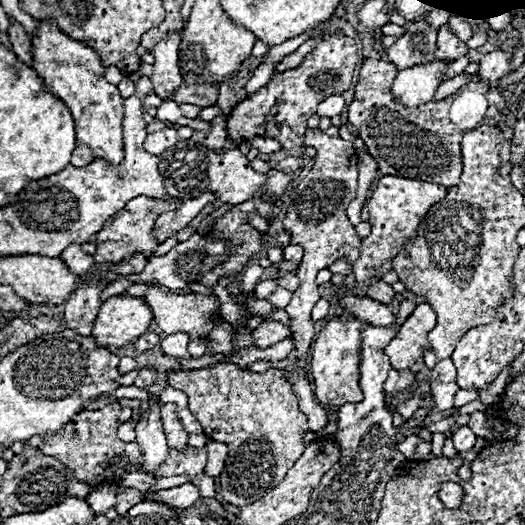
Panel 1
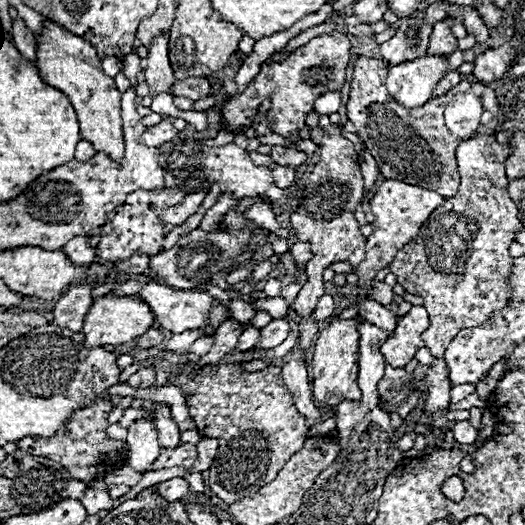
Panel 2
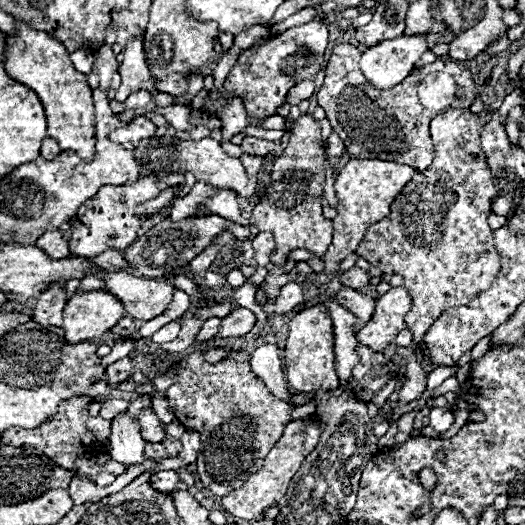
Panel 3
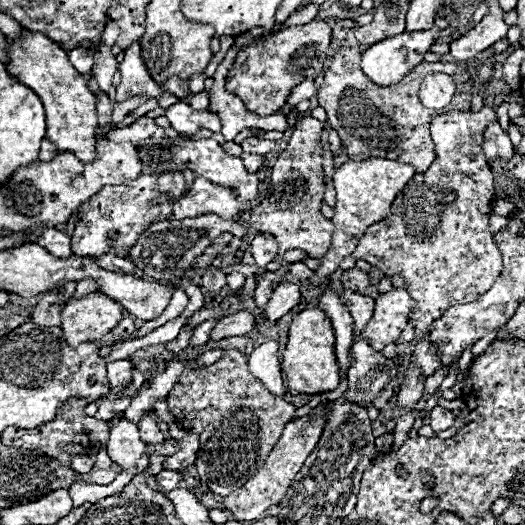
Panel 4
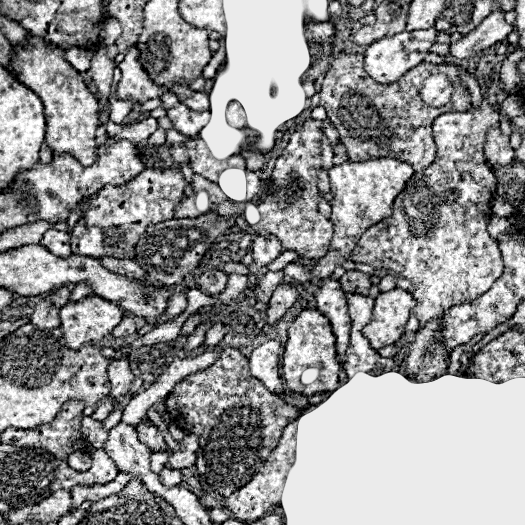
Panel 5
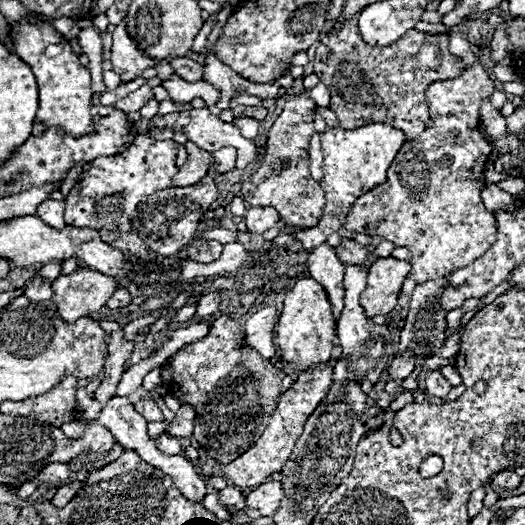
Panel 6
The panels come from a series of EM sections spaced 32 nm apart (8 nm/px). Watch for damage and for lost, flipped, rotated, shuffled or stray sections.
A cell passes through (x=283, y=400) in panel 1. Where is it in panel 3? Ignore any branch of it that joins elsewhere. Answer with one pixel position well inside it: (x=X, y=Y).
(x=239, y=420)

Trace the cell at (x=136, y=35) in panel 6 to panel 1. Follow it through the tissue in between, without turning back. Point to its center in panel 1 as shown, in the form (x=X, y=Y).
(x=212, y=47)

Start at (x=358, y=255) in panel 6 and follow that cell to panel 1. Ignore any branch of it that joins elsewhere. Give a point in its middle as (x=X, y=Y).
(x=382, y=292)

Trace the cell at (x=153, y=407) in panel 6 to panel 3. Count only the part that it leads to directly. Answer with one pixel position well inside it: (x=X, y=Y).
(x=151, y=426)

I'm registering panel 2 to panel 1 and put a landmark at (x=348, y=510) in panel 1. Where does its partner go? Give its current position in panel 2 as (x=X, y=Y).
(x=342, y=510)

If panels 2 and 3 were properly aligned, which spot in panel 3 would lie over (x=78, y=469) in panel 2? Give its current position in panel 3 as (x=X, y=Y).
(x=62, y=458)

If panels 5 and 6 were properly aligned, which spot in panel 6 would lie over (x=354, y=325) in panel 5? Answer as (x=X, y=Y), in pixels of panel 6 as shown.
(x=349, y=293)

